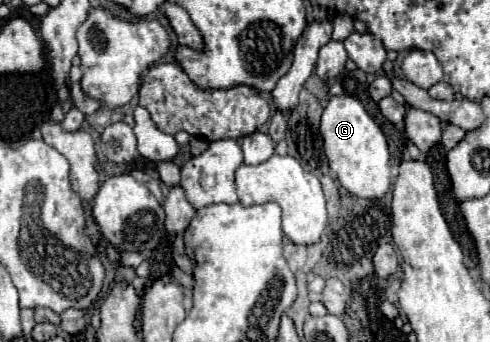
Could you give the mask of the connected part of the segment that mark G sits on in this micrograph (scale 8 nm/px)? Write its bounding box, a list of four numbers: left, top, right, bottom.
[321,96,389,198]

